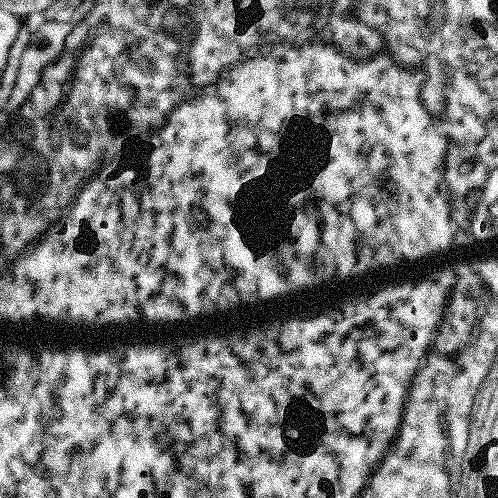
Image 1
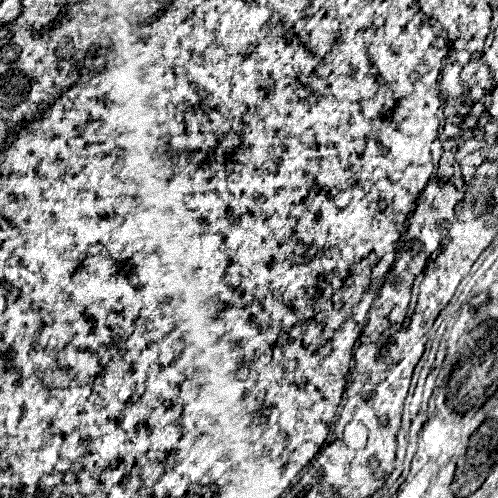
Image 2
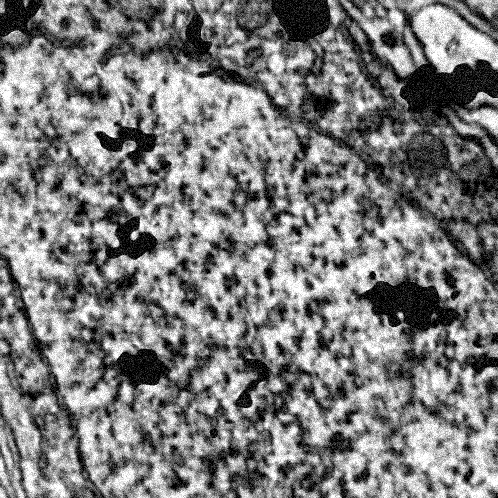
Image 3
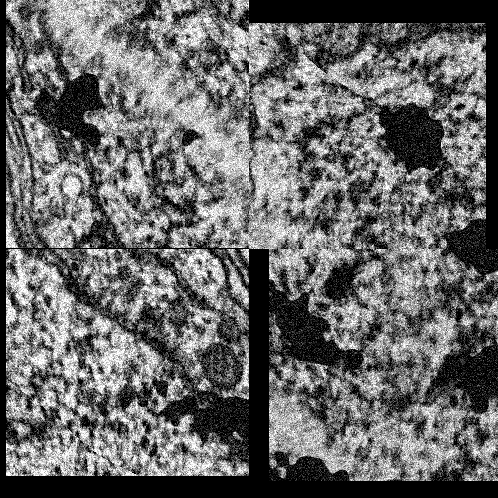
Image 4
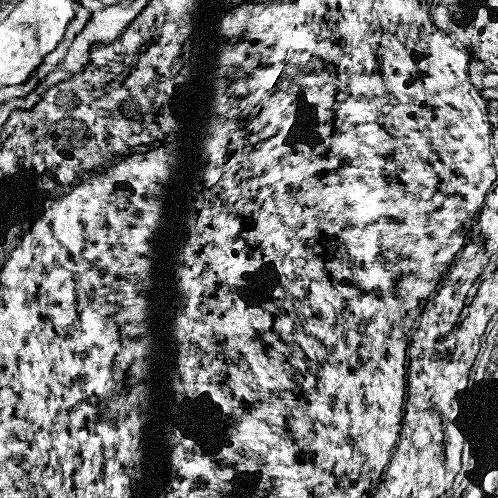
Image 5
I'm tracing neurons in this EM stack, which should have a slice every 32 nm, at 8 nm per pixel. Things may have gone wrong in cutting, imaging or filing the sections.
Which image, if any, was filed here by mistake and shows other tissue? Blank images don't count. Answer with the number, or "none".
none

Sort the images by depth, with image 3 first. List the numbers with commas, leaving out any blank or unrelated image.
3, 1, 5, 2, 4

